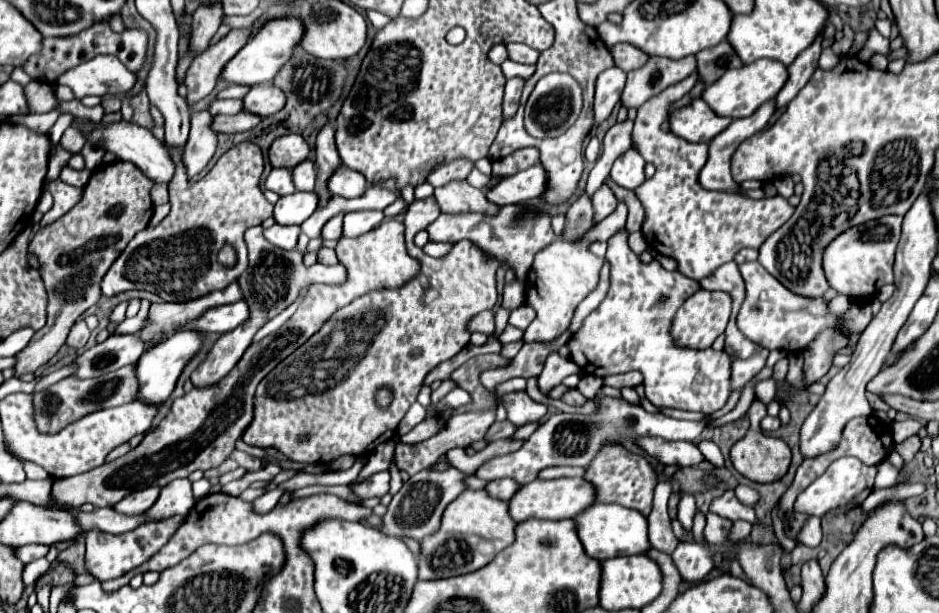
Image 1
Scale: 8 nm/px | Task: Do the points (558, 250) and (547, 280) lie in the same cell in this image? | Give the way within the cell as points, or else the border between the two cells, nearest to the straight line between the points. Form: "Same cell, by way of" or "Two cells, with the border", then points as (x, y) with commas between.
Same cell, by way of (558, 268)

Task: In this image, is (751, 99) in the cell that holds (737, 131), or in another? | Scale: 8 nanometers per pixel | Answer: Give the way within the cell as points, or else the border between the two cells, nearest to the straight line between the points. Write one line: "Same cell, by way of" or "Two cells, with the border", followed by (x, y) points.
Two cells, with the border (732, 120), (753, 116), (753, 113), (756, 113), (756, 110), (760, 108), (761, 105), (765, 104), (765, 101), (773, 100)

